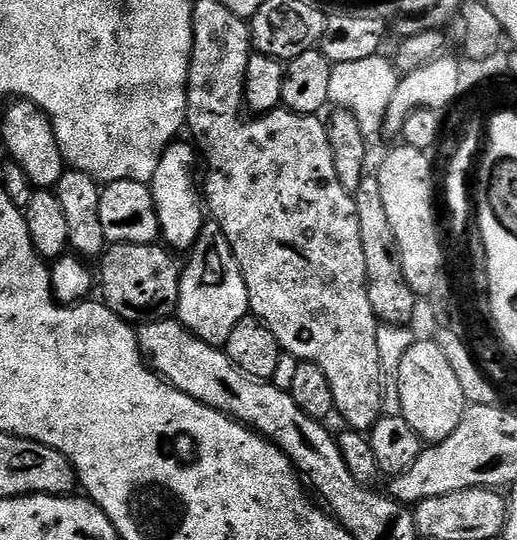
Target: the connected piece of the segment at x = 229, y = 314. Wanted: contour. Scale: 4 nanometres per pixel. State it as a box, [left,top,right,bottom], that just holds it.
[176,222,251,348]

